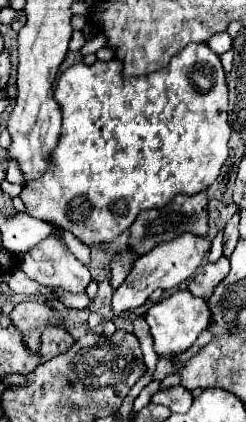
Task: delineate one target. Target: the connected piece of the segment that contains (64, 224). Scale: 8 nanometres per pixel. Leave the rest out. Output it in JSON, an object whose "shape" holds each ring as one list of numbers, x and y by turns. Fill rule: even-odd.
{"shape":[[190,43,190,47,184,47,178,55,174,55,174,59,170,61,170,65,158,73,148,73,144,77,130,77,130,79,122,79,120,77,120,61,112,59,112,61,96,61,94,65,72,65,70,69,66,69,60,79,58,85,54,89,54,97,62,107,62,135,58,141,58,147,54,149,54,169,50,169,42,179,34,181,34,183,26,183,20,199,26,205,26,213,54,223,62,229,68,229,70,233,74,233,84,245,108,245,112,243,116,237,120,237,136,219,136,215,144,209,162,209,166,207,178,193,186,193,186,195,196,195,204,189,208,189,218,173,220,167,224,165,226,157,228,157,228,139,230,139,230,123,228,123,228,81,224,75,224,69,220,65,220,59,216,53,210,51,208,45,204,43]]}

